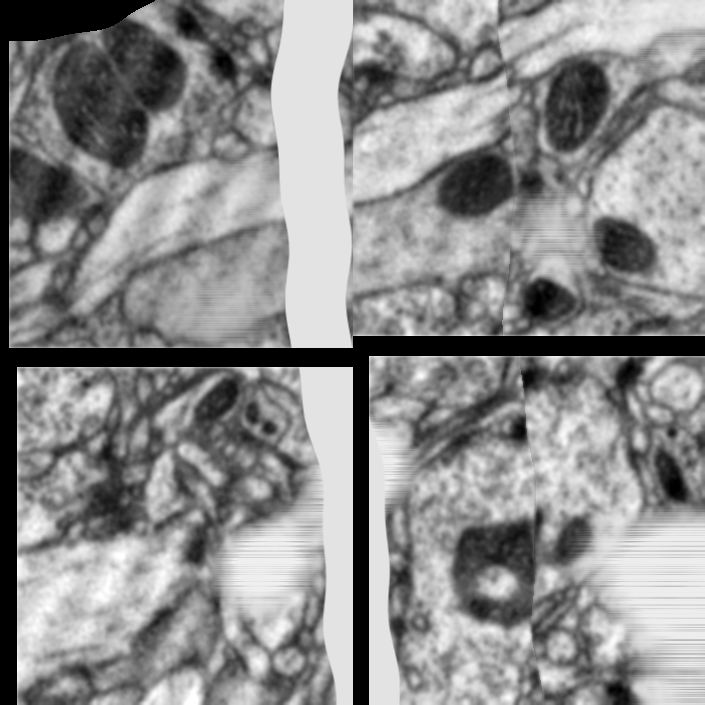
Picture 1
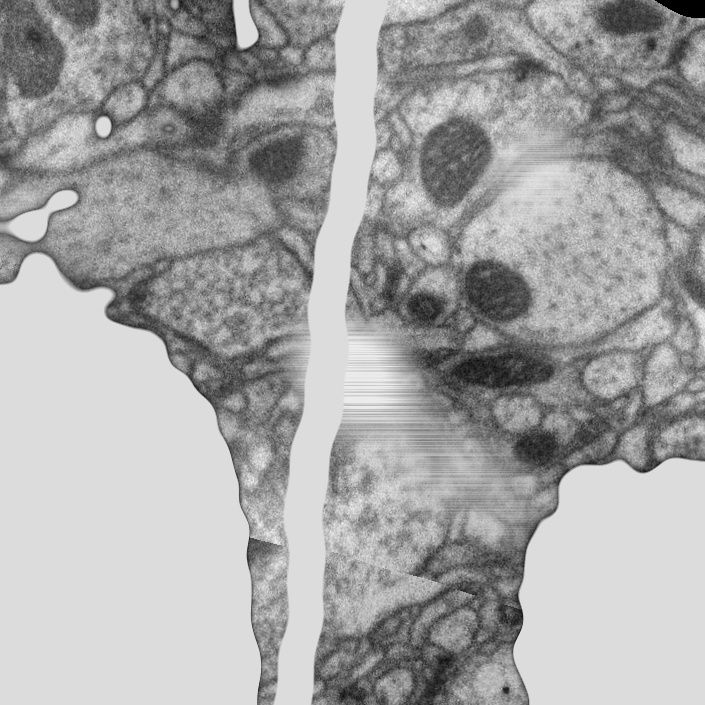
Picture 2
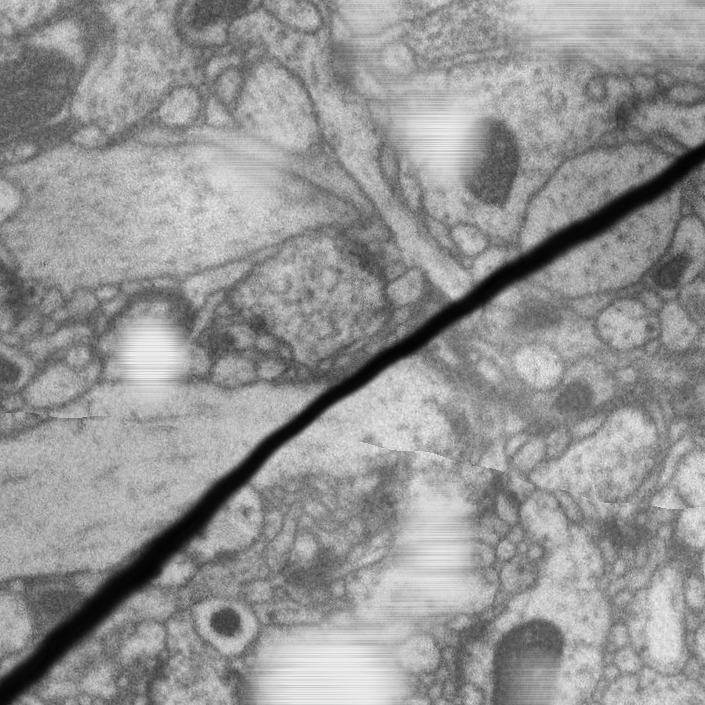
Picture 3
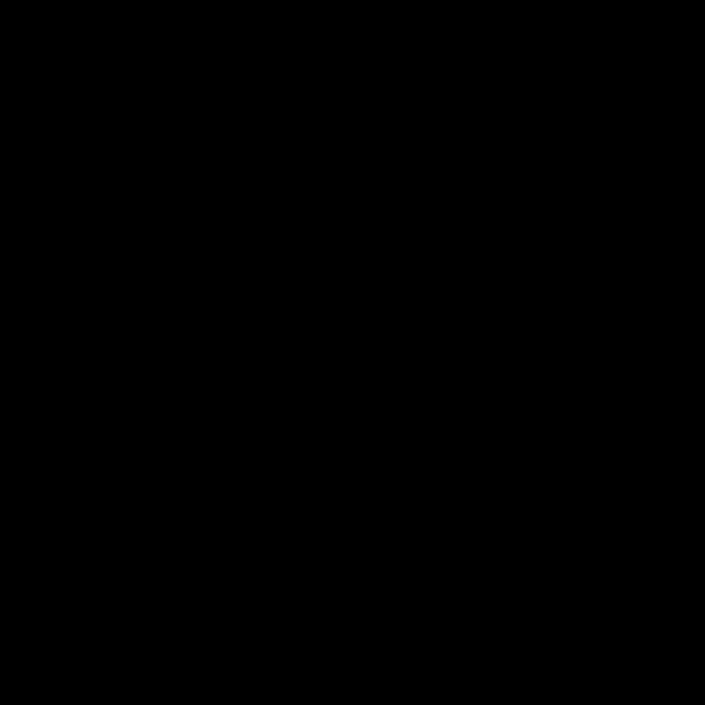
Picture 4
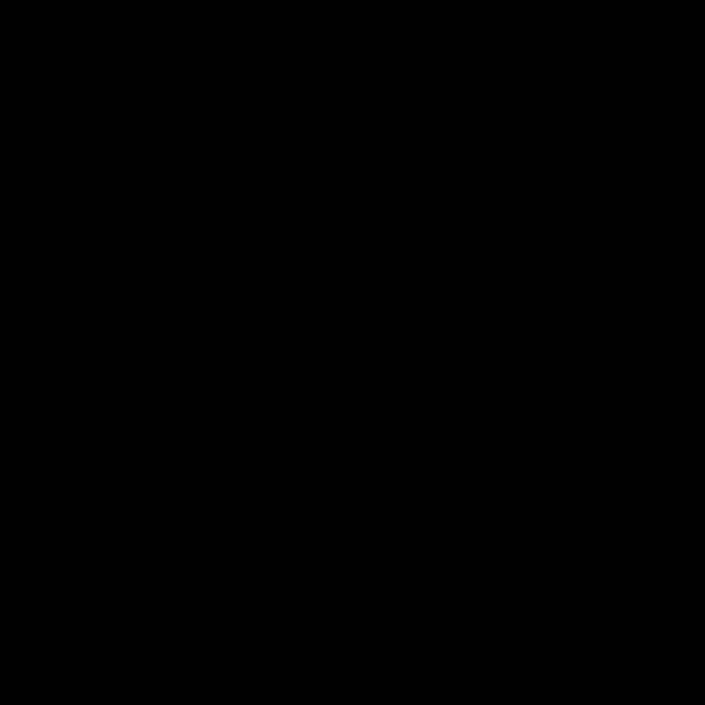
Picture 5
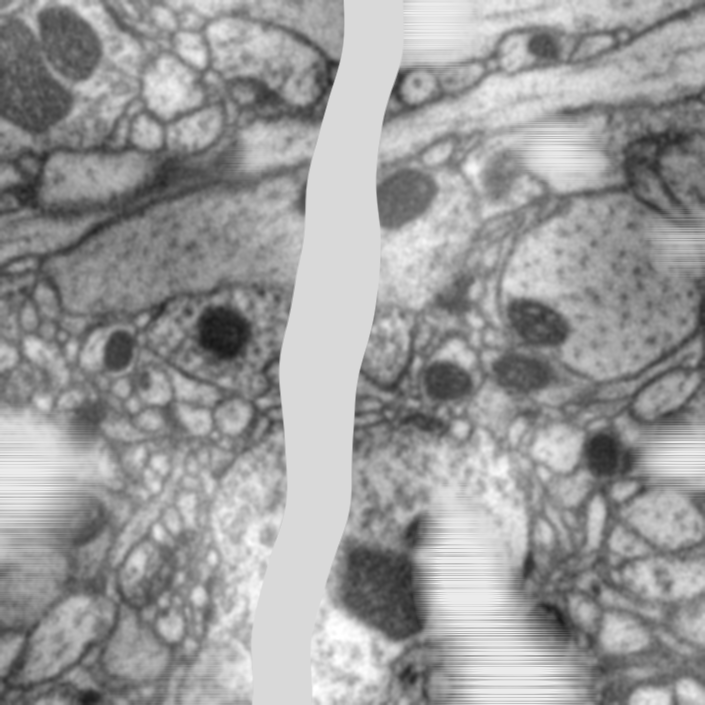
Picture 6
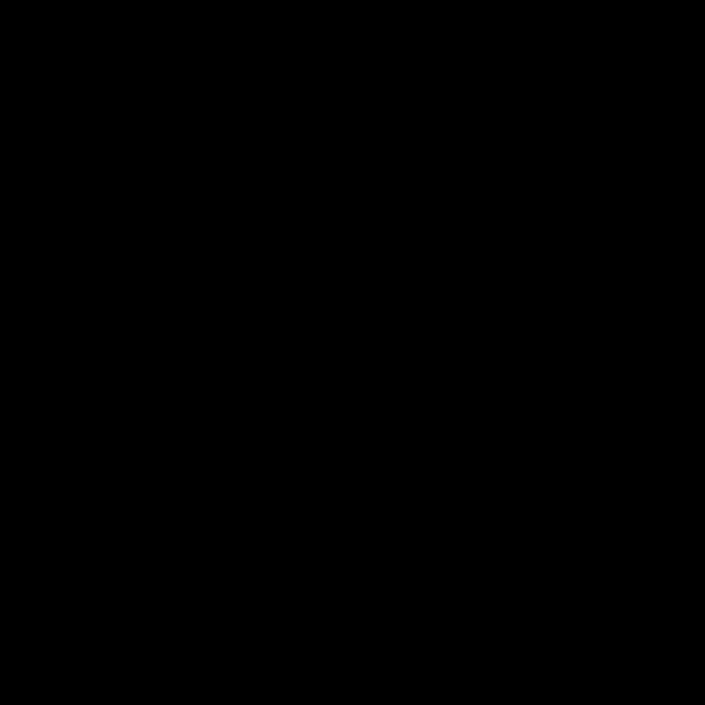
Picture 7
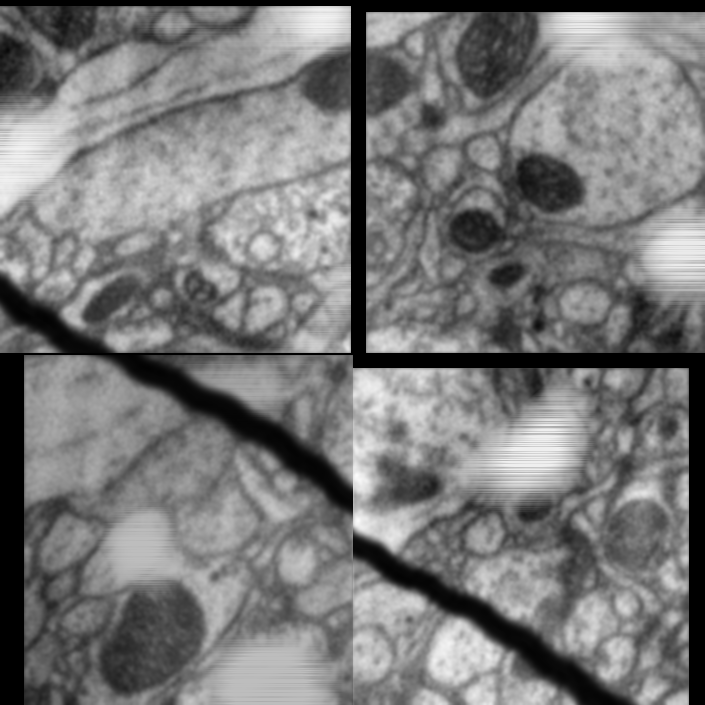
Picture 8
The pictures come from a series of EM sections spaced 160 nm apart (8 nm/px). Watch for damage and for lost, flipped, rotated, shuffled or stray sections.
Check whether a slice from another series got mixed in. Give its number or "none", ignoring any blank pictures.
none

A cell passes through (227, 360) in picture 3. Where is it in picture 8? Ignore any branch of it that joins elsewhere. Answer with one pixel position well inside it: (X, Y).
(266, 305)

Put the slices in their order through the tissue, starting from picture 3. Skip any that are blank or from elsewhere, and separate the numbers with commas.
3, 2, 8, 1, 6

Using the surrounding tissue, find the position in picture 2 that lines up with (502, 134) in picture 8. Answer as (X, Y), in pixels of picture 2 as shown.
(454, 236)

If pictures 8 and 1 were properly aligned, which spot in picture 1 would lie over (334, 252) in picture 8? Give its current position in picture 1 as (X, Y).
(453, 381)

